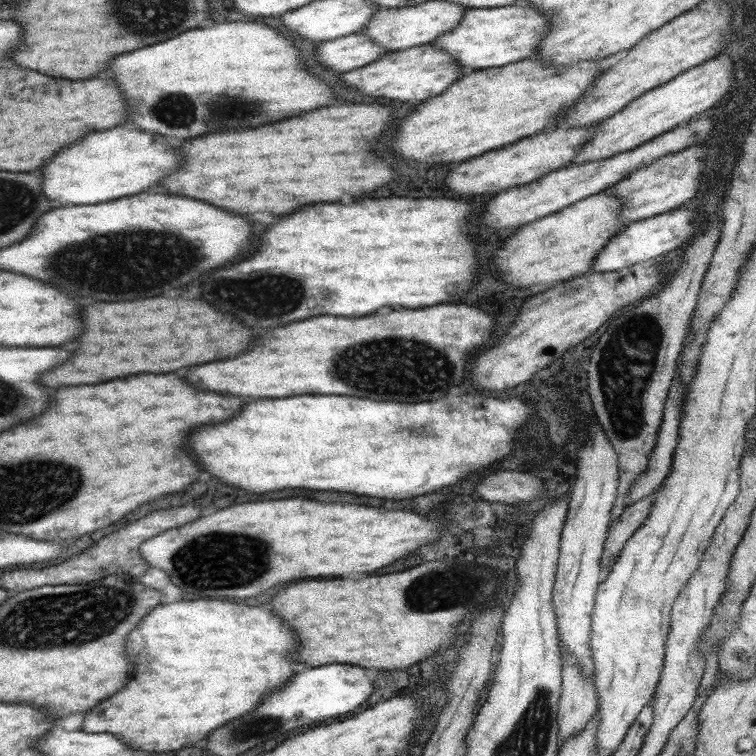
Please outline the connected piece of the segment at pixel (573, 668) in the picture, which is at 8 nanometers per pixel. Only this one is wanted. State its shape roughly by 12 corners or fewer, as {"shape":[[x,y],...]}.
{"shape":[[562,656],[558,743],[583,731],[598,709],[593,674]]}

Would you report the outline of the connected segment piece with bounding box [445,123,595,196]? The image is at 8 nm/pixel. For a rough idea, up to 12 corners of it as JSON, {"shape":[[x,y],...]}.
{"shape":[[595,123],[546,127],[445,178],[457,195],[506,191],[567,167]]}

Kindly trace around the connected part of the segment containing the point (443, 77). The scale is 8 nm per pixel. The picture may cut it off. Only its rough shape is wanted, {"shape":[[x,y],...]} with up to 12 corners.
{"shape":[[431,43],[386,52],[338,78],[415,106],[461,77]]}

